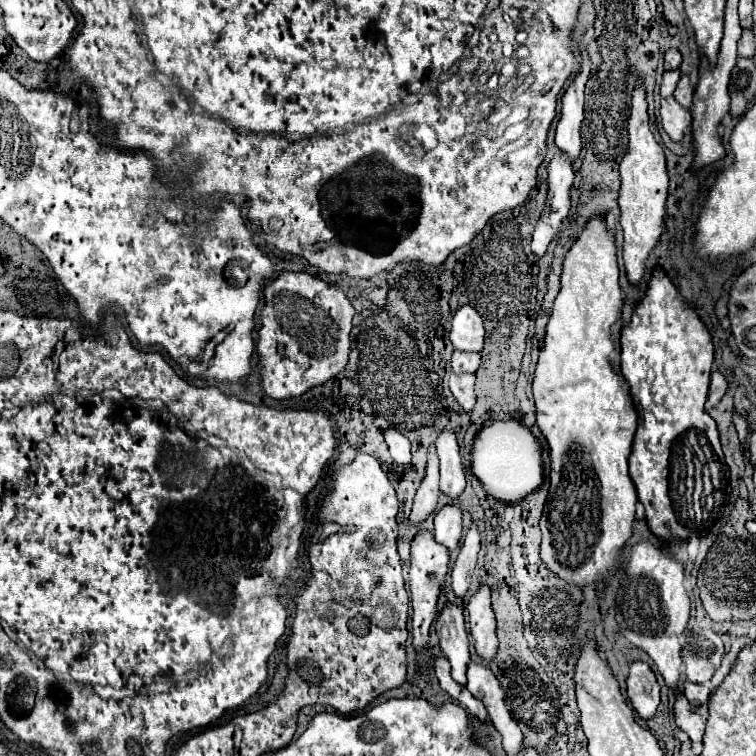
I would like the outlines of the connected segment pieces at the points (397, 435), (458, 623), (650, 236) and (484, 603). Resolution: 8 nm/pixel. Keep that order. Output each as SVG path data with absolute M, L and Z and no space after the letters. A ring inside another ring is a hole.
M394 428L386 430L384 438L386 438L386 444L390 448L390 456L394 458L394 462L396 464L408 464L410 462L410 440Z
M446 604L436 620L436 634L440 638L442 654L452 664L452 678L458 684L466 684L466 666L470 662L468 634L464 626L462 608L456 604Z
M638 80L632 92L632 110L628 120L628 152L620 162L620 224L624 228L624 266L628 272L628 280L638 284L644 276L646 260L650 250L660 238L662 220L664 220L664 206L668 196L668 174L666 174L666 158L660 144L654 140L648 124L646 112L646 88L644 82Z
M480 584L480 588L472 594L468 600L468 618L470 618L470 634L476 644L476 652L484 660L492 660L498 650L498 638L496 638L496 620L492 612L490 602L490 586Z

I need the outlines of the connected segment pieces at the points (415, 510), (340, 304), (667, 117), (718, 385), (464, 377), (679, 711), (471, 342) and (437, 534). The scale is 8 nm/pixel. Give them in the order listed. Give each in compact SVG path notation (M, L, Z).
M432 444L428 448L428 464L426 464L426 476L414 496L414 506L412 506L412 514L410 514L410 522L412 524L420 524L424 522L434 510L436 510L436 502L440 496L438 490L438 454L436 454L436 446Z
M282 272L278 278L266 284L264 300L266 306L262 310L262 328L258 332L258 354L262 366L262 388L270 398L286 400L302 396L310 388L328 382L346 368L354 308L340 288L326 284L306 272Z
M664 98L660 106L662 114L662 126L672 142L682 142L684 130L690 126L692 116L686 108L682 108L674 98Z
M718 370L712 372L712 382L710 382L710 392L708 392L708 402L710 402L712 406L716 406L716 404L722 400L722 396L726 394L726 390L728 390L726 378L724 378Z
M452 374L450 376L450 390L466 412L470 412L476 404L474 382L476 382L476 374Z
M678 690L676 692L676 704L674 704L674 718L676 726L682 728L694 746L702 744L702 734L704 734L704 722L708 718L708 706L698 706L692 708L684 694Z
M462 306L452 320L450 340L456 350L480 352L484 348L484 326L482 316L472 306Z
M446 504L434 514L434 538L450 552L458 546L462 536L462 510L456 504Z

